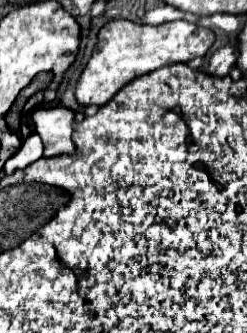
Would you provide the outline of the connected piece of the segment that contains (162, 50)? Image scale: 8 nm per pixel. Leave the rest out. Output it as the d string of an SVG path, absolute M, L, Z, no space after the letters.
M111 20L99 30L99 42L89 58L85 70L81 72L75 96L79 104L93 104L103 106L107 104L125 84L133 82L135 78L149 74L157 68L189 62L197 56L205 56L207 50L213 46L215 34L209 28L201 28L187 20L165 22L161 26L147 26L137 24L131 20Z

